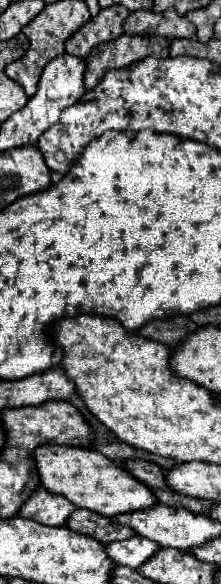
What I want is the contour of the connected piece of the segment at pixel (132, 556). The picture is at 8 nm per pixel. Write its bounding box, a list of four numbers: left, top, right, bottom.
[106,536,160,568]

